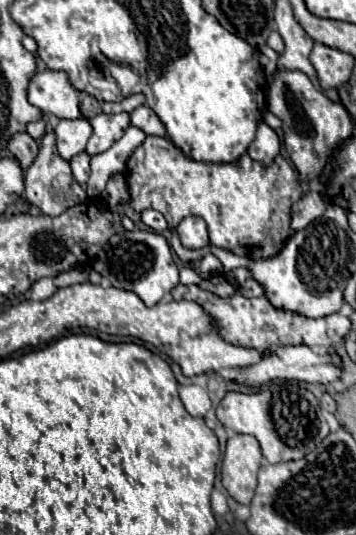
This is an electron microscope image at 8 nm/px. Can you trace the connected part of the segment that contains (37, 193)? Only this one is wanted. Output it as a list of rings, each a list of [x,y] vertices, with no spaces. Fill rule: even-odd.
[[[49,131],[43,139],[41,139],[41,147],[39,147],[39,155],[35,159],[35,163],[27,169],[25,173],[25,191],[23,191],[23,199],[37,207],[43,215],[49,217],[57,217],[63,211],[67,211],[69,207],[75,207],[77,203],[85,203],[87,201],[87,193],[85,189],[73,179],[71,167],[67,161],[63,161],[55,149],[55,135],[53,131]]]

